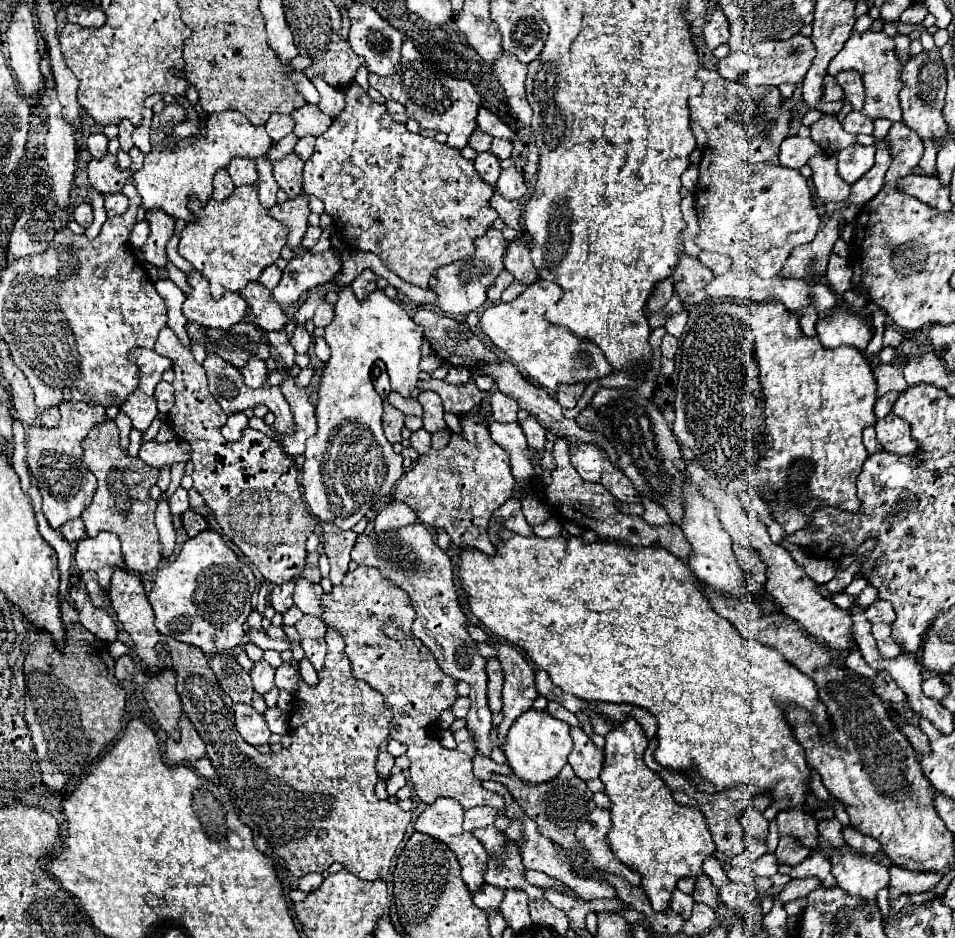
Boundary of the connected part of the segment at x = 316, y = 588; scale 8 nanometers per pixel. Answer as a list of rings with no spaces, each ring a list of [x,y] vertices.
[[[302,575],[296,577],[296,589],[294,589],[294,603],[300,607],[300,611],[304,613],[316,613],[316,617],[320,617],[322,607],[318,607],[318,599],[322,595],[322,587],[320,583],[312,583],[308,579],[304,579]]]

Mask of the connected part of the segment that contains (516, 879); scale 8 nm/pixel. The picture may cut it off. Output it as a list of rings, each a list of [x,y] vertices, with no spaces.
[[[506,837],[506,839],[508,839],[506,859],[502,863],[496,863],[492,857],[488,857],[488,867],[484,871],[484,881],[494,885],[494,887],[500,887],[504,891],[506,889],[524,889],[530,899],[542,899],[544,897],[542,889],[530,885],[524,879],[524,867],[522,867],[522,861],[520,861],[518,847],[514,845],[514,841],[510,837]]]

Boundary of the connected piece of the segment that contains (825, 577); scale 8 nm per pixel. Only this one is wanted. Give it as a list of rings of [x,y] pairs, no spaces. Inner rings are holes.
[[[787,541],[782,546],[790,553],[792,559],[796,559],[798,565],[806,569],[806,575],[810,575],[816,583],[828,583],[836,575],[836,563],[830,559],[812,559],[802,553],[802,549],[796,549],[794,544]]]

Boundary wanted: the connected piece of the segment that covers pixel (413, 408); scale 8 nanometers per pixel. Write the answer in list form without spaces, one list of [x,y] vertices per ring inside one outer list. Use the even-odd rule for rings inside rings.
[[[392,391],[390,397],[388,397],[388,401],[396,409],[400,409],[404,415],[418,415],[418,417],[422,417],[422,405],[416,399],[412,399],[412,397],[402,397],[400,393]]]

